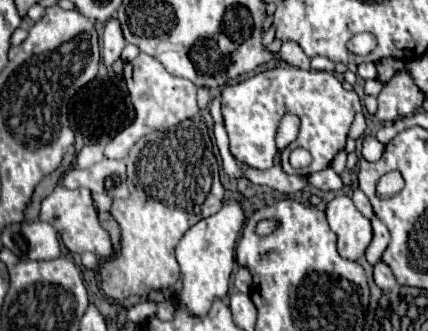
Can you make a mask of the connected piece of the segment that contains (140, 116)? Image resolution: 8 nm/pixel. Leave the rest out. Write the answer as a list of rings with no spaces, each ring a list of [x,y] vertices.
[[[139,54],[135,60],[125,62],[123,68],[123,78],[127,82],[127,90],[129,90],[129,100],[135,108],[135,120],[121,130],[107,146],[105,146],[105,156],[107,158],[115,158],[115,160],[123,160],[131,146],[141,138],[147,136],[149,132],[155,130],[167,130],[179,122],[185,122],[193,116],[199,114],[199,106],[197,106],[197,86],[191,80],[179,78],[169,74],[161,62],[153,60],[153,56],[147,54]]]

